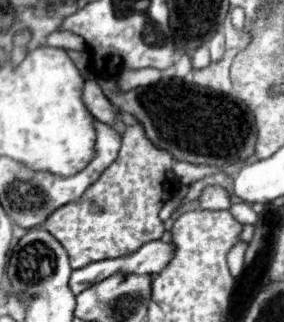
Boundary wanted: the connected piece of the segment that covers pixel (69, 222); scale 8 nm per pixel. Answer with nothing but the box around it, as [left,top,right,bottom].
[44,122,178,268]

